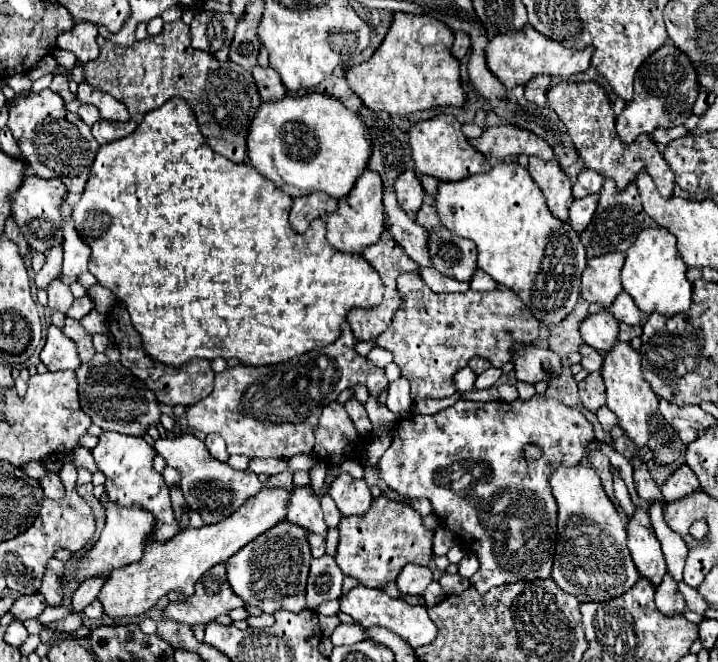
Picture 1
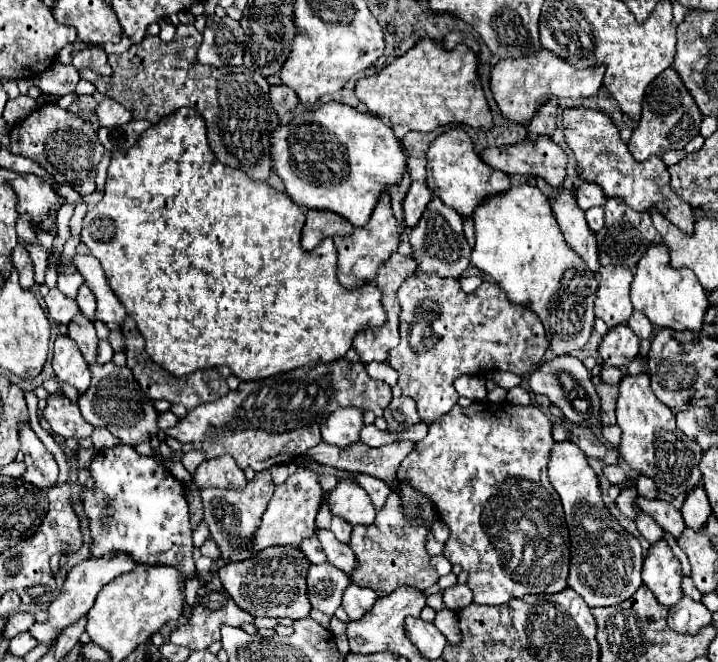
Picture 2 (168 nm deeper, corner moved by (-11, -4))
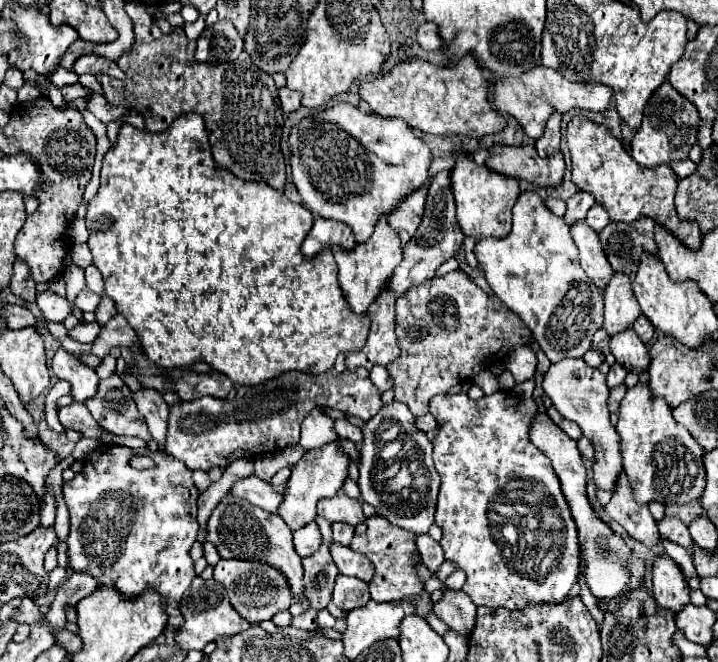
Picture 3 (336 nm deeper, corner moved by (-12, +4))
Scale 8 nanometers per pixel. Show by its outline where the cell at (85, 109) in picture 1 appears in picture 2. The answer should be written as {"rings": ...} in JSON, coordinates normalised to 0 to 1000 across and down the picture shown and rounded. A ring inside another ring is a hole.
{"rings":[[[113,144],[99,162],[96,162],[96,168],[99,171],[110,171],[110,168],[132,168],[132,159],[135,159],[135,153],[127,147],[127,144]]]}

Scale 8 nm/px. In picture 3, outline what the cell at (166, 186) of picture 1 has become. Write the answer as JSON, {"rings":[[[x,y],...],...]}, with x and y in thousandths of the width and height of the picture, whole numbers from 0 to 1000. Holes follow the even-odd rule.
{"rings":[[[262,171],[248,177],[237,195],[212,204],[206,198],[187,195],[184,189],[170,189],[164,207],[153,228],[145,237],[142,261],[139,261],[139,282],[136,292],[125,301],[120,322],[120,343],[125,349],[123,373],[131,388],[131,400],[139,406],[145,418],[145,443],[159,455],[162,470],[178,485],[178,491],[189,500],[203,539],[226,557],[242,554],[262,554],[276,545],[290,548],[298,560],[312,563],[331,582],[365,582],[390,563],[401,560],[421,560],[432,566],[454,563],[465,554],[468,539],[474,533],[501,530],[510,518],[513,503],[513,476],[496,476],[485,464],[476,437],[468,421],[468,394],[460,376],[448,379],[440,391],[426,391],[418,382],[418,370],[423,358],[432,352],[437,340],[435,322],[421,310],[404,304],[396,292],[379,289],[373,279],[334,273],[315,255],[306,255],[295,240],[295,225],[290,216],[290,201],[284,183],[273,171]]]}

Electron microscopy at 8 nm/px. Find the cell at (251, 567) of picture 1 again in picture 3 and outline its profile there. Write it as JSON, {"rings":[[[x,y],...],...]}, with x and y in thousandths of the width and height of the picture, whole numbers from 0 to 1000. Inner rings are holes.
{"rings":[[[306,844],[304,853],[298,856],[298,875],[315,887],[323,917],[345,941],[362,941],[362,938],[379,935],[384,926],[398,923],[407,911],[404,890],[401,890],[401,881],[396,878],[396,869],[384,866],[384,860],[379,860],[376,853],[368,853],[368,850]]]}

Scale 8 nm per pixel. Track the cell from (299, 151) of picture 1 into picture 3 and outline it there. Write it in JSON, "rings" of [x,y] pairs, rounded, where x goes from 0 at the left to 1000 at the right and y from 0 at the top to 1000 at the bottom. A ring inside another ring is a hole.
{"rings":[[[471,156],[412,189],[404,201],[404,252],[421,307],[443,328],[482,337],[493,349],[496,367],[507,367],[529,328],[543,325],[571,292],[596,276],[602,231],[596,219],[557,180],[535,180],[521,171],[504,171],[487,156]]]}

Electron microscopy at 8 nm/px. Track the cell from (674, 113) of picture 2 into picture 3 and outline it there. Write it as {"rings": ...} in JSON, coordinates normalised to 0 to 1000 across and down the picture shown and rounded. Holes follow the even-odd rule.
{"rings":[[[928,122],[903,153],[900,165],[897,165],[897,183],[894,192],[886,198],[877,225],[880,225],[880,237],[889,249],[894,252],[905,252],[914,255],[919,249],[933,249],[936,243],[953,243],[958,240],[958,228],[964,225],[964,219],[969,216],[969,201],[972,201],[972,165],[953,147],[947,147],[947,140],[942,140],[942,134],[936,134],[936,128]]]}

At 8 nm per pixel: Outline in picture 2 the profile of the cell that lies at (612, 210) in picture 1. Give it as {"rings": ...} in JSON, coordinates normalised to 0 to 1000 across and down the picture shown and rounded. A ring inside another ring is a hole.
{"rings":[[[851,298],[843,307],[843,340],[837,349],[829,352],[831,376],[834,376],[834,397],[837,400],[873,400],[884,403],[893,385],[901,379],[904,370],[923,367],[915,346],[909,343],[904,319],[882,319],[865,301]]]}

